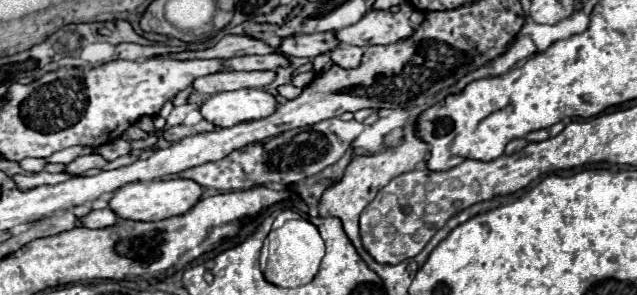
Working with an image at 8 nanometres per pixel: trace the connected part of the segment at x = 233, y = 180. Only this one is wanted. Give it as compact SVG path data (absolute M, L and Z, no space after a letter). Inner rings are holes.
M338 117L320 121L316 125L292 129L288 133L276 135L268 141L254 143L254 147L232 151L228 157L212 163L204 163L192 169L186 169L174 177L192 179L200 187L212 187L220 191L236 191L236 189L250 189L254 185L266 185L276 183L278 187L288 187L292 183L302 181L308 175L318 173L320 169L336 163L352 145L352 141L364 131L364 125L356 119L342 121ZM308 165L308 169L304 169ZM310 167L314 167L310 171Z

